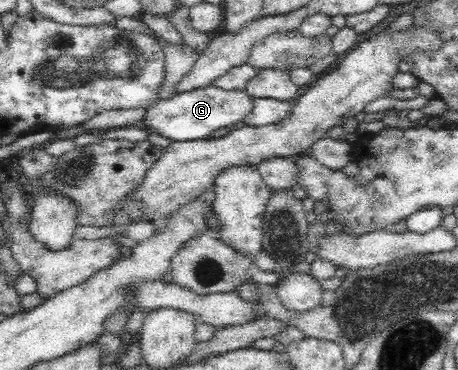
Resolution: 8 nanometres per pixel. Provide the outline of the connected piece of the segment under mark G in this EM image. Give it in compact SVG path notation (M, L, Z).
M215 85L203 86L189 92L176 92L171 98L158 97L155 104L144 108L147 112L135 126L148 134L157 133L169 142L209 139L209 135L215 130L244 121L252 112L252 100L253 98L243 90L225 90Z

